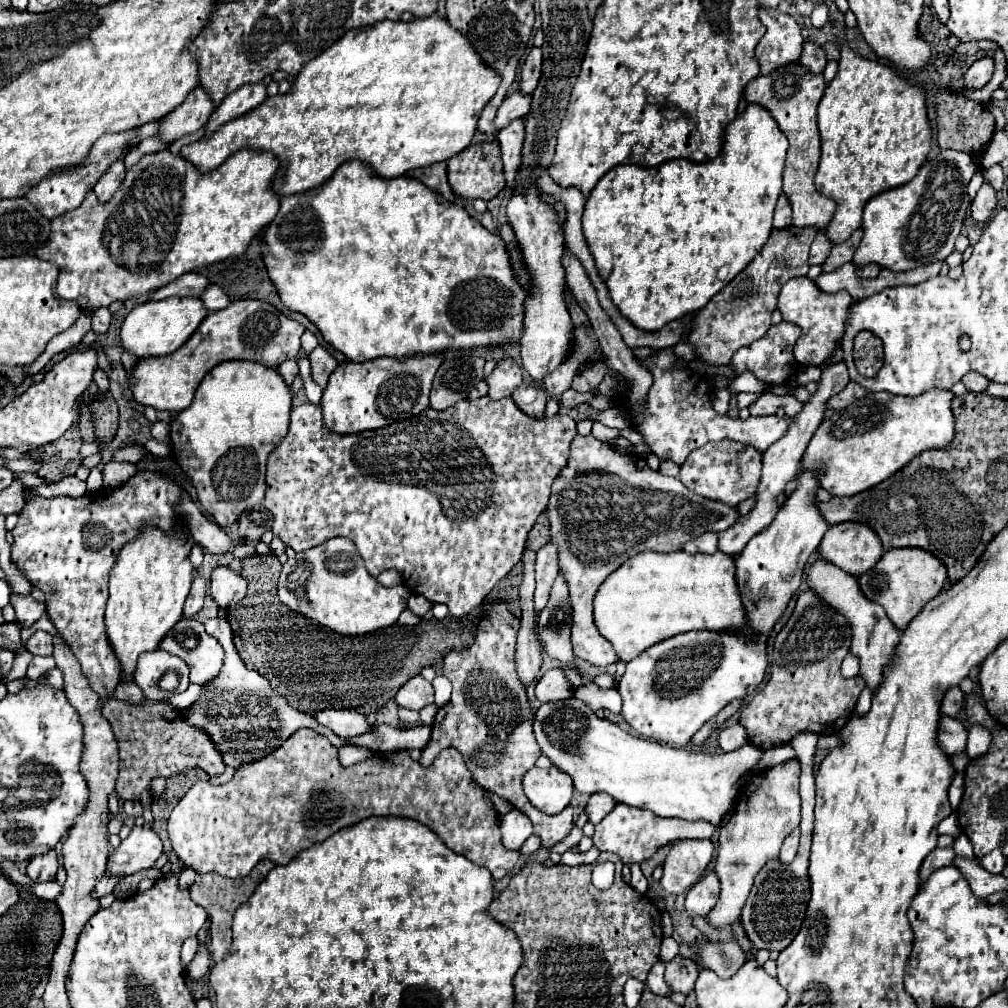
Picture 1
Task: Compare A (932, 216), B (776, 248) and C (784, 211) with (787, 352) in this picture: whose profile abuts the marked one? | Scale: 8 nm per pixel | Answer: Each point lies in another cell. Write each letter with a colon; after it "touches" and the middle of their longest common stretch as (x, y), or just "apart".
A: apart
B: touches (749, 344)
C: apart

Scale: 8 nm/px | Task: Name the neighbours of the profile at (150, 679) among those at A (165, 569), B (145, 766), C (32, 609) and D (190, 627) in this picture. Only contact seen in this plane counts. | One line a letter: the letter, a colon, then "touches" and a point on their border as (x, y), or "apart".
A: touches (137, 659)
B: touches (156, 700)
C: apart
D: touches (179, 658)

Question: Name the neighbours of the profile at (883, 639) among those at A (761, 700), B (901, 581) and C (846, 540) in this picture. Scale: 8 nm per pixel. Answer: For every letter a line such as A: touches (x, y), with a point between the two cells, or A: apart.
A: touches (836, 611)
B: touches (878, 604)
C: touches (837, 566)

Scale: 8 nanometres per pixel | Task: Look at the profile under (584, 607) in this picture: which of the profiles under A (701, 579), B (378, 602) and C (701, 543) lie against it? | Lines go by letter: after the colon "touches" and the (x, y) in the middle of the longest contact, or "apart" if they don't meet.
A: touches (603, 582)
B: apart
C: touches (699, 536)

